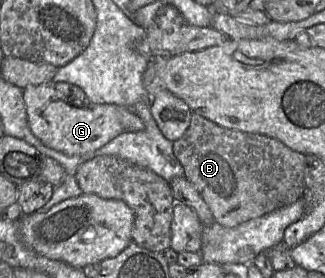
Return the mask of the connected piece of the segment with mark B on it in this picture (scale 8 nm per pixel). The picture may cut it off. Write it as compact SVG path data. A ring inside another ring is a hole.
M196 112L192 113L190 125L186 130L186 132L183 134L183 136L173 141L173 153L184 169L184 175L185 175L184 177L186 177L186 179L188 179L195 186L196 190L202 196L204 201L207 203L208 207L210 208L213 214L214 220L218 224L227 228L237 227L240 224L250 219L263 216L278 208L289 205L297 201L298 199L300 199L305 190L305 183L304 183L305 155L304 154L296 152L288 148L279 140L268 137L266 135L242 132L242 131L228 129L219 126L216 123L206 119L205 117L199 115Z

